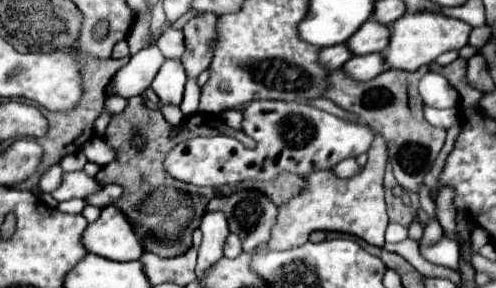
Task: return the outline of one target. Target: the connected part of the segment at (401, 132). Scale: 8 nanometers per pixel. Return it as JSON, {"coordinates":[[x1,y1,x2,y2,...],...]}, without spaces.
{"coordinates":[[428,65,420,67,414,73,390,69,390,71,374,77,374,81,362,83,362,81,354,81,340,67,340,69,332,71,330,93,326,95,336,105,340,105,346,111,356,113,360,119,366,121,366,125,370,125,372,129,380,131,386,137,388,159,394,167,394,177,396,177,398,185,410,193,418,193,418,189,424,181,424,175,434,165,440,149,444,147,444,139,446,139,446,131,442,127,430,125,422,115,424,103,422,103,422,97,416,87,418,87,420,77,426,75,428,69,430,69]]}

